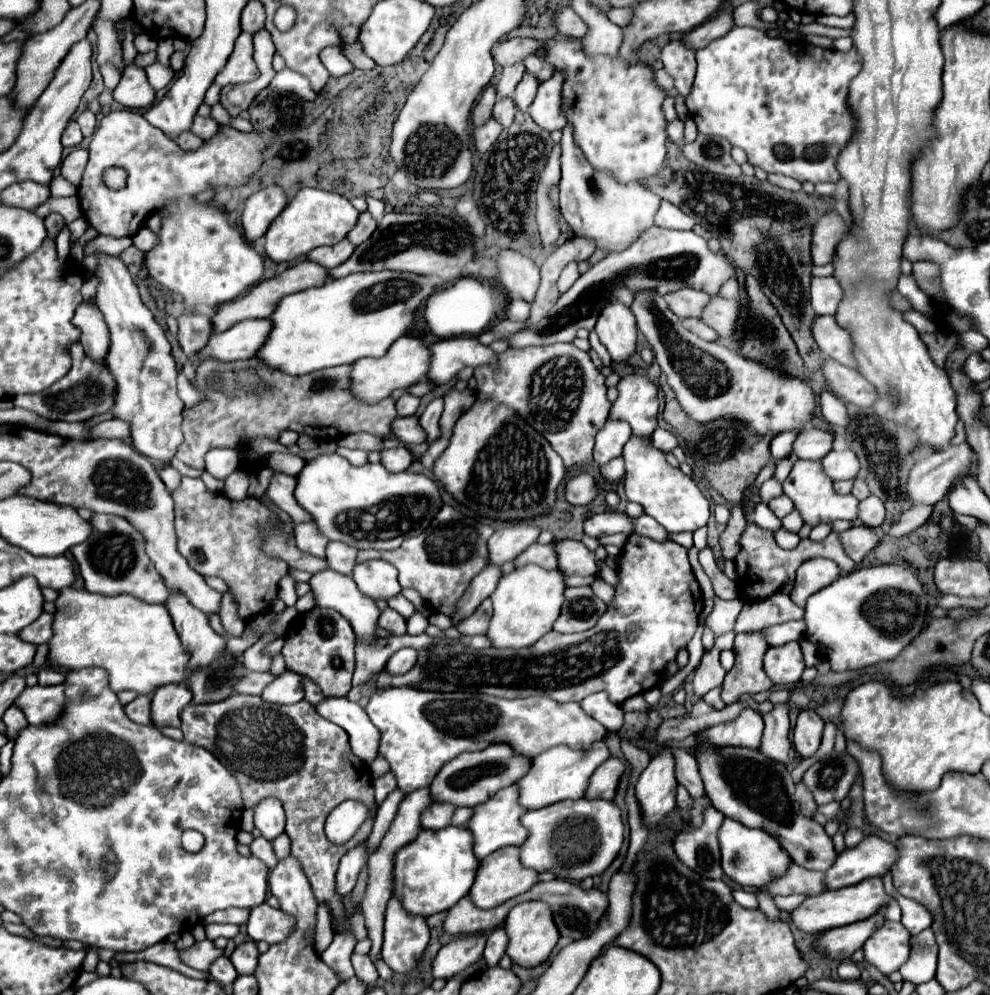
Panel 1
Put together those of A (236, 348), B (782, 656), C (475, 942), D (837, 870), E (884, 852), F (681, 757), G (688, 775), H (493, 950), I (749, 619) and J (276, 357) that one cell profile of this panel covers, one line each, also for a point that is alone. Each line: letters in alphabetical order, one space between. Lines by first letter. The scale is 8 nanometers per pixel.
A
B
C
D E
F G
H
I
J

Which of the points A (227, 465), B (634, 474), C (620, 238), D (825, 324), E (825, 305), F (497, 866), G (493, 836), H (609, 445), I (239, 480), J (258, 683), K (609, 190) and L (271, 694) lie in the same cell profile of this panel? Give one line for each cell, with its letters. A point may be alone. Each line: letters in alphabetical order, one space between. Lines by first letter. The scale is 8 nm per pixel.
A
B
C K
D
E
F
G
H
I
J
L

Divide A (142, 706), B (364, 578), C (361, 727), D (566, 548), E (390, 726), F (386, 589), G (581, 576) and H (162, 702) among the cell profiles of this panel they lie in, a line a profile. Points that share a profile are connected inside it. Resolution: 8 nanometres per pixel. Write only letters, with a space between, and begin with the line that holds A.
A
B F
C
D G
E
H

